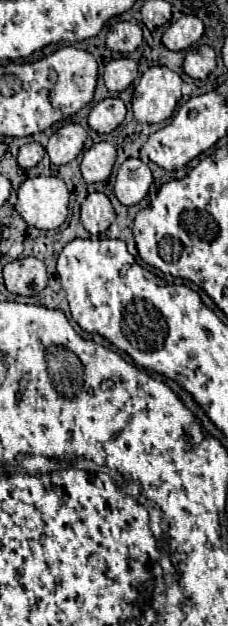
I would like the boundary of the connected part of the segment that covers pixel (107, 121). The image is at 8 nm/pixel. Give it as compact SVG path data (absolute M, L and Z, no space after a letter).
M107 97L93 105L89 127L97 133L111 133L125 119L125 103L119 97Z

